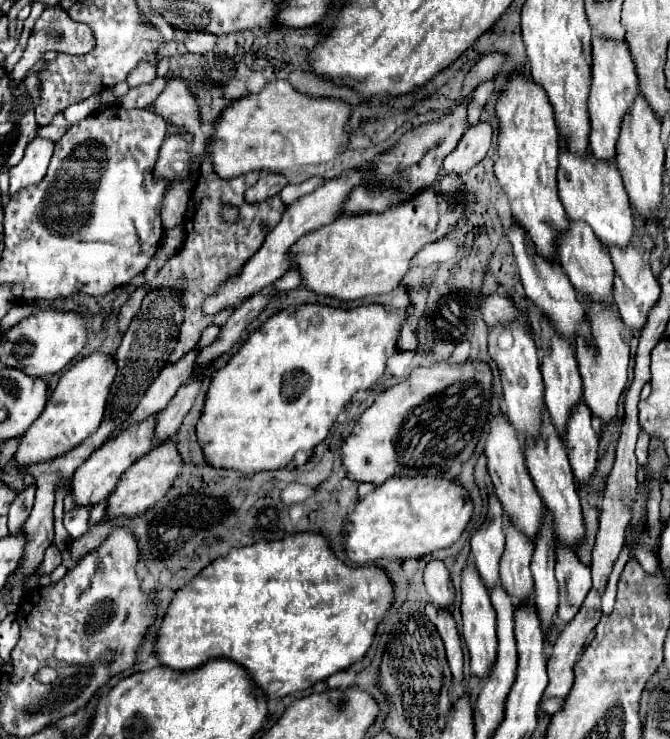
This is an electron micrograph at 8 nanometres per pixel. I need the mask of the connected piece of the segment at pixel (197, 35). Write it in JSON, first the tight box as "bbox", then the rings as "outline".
{"bbox":[184,32,216,54],"outline":[[[190,32],[184,40],[184,46],[188,52],[206,54],[216,46],[216,36],[208,36],[206,32]]]}

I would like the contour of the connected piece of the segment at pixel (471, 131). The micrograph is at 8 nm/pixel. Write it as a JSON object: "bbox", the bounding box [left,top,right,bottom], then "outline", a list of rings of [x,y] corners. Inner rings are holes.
{"bbox":[442,122,492,176],"outline":[[[478,122],[476,126],[468,128],[460,138],[460,144],[452,154],[444,158],[442,176],[456,174],[462,176],[472,170],[488,152],[492,142],[492,128],[488,122]]]}

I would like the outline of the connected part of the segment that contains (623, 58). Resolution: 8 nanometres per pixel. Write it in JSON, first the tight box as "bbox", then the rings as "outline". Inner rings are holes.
{"bbox":[588,38,640,162],"outline":[[[592,38],[592,82],[588,96],[588,116],[590,116],[590,148],[598,160],[608,162],[614,160],[622,114],[638,94],[640,90],[636,84],[634,62],[626,42],[616,42],[610,38]]]}

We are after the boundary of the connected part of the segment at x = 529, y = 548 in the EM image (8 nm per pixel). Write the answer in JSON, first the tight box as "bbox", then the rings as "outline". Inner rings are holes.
{"bbox":[500,520,534,602],"outline":[[[506,520],[506,546],[500,558],[500,582],[514,602],[528,600],[534,592],[530,562],[534,544],[510,520]]]}

